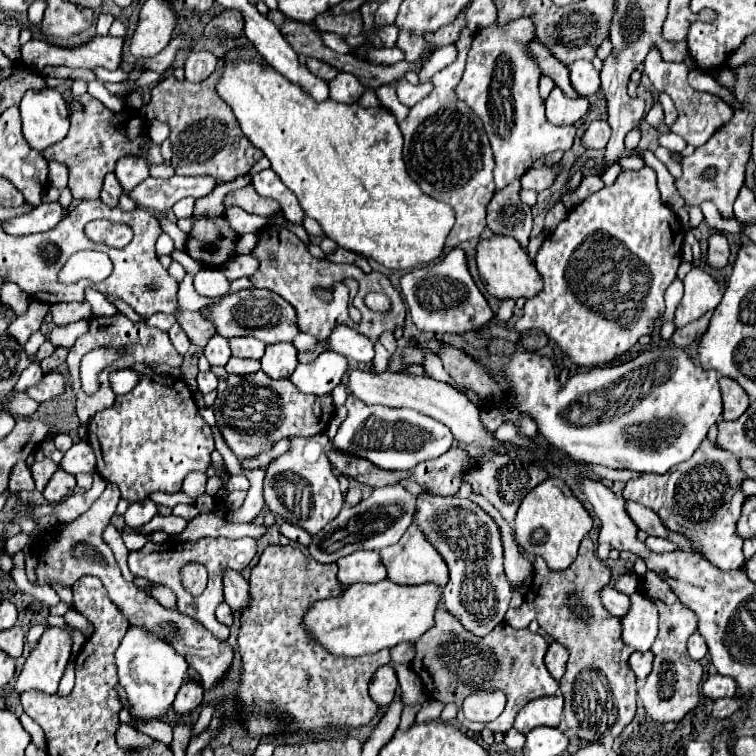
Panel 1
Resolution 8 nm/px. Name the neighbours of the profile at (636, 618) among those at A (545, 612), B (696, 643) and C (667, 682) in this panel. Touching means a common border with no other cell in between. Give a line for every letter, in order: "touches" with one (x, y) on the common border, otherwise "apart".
A: touches (622, 639)
B: apart
C: touches (658, 615)

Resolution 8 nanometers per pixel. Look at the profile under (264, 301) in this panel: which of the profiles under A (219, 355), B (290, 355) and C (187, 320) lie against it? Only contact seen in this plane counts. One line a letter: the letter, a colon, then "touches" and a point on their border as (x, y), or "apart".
A: touches (222, 336)
B: touches (279, 342)
C: touches (208, 320)

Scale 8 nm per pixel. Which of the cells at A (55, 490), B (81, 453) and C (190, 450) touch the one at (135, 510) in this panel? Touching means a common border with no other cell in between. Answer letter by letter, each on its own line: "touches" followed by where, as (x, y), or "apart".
A: apart
B: apart
C: touches (139, 501)

